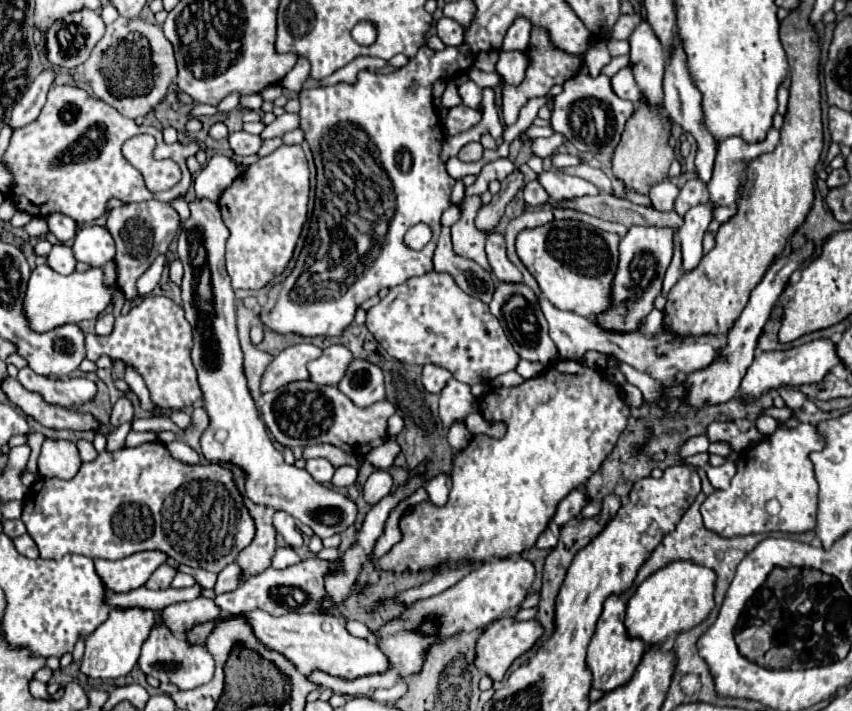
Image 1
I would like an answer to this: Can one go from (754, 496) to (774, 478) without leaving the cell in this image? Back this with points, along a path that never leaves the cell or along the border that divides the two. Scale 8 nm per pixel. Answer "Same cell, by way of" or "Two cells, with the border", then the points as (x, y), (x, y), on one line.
Same cell, by way of (759, 484)

